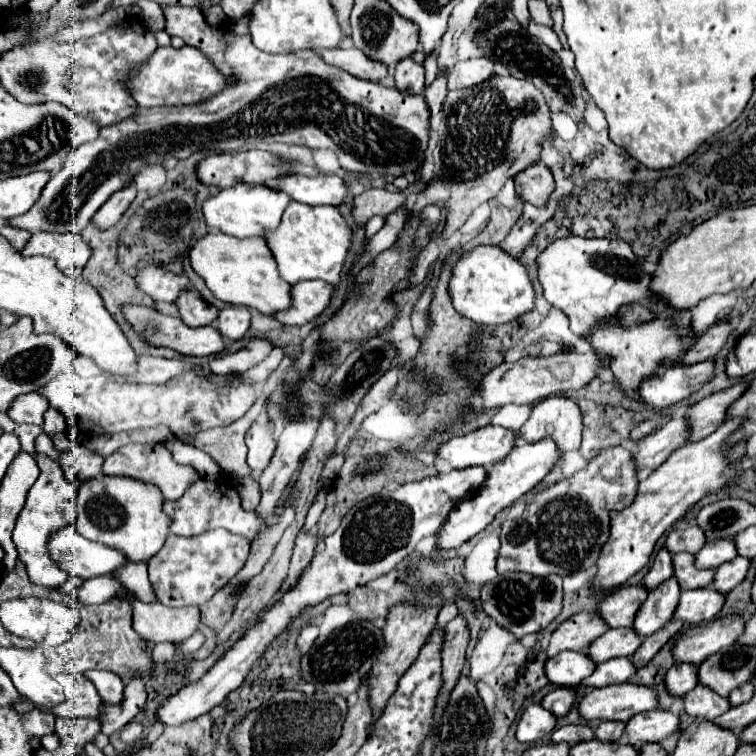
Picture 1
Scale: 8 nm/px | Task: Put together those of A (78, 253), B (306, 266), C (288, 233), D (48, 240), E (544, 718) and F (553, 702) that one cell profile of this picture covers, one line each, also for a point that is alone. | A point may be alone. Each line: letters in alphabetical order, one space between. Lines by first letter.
A D
B C
E
F

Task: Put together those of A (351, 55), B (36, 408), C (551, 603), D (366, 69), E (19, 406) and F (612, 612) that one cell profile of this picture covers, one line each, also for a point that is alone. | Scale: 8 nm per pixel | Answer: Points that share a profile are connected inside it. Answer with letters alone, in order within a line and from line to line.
A D
B E
C
F

